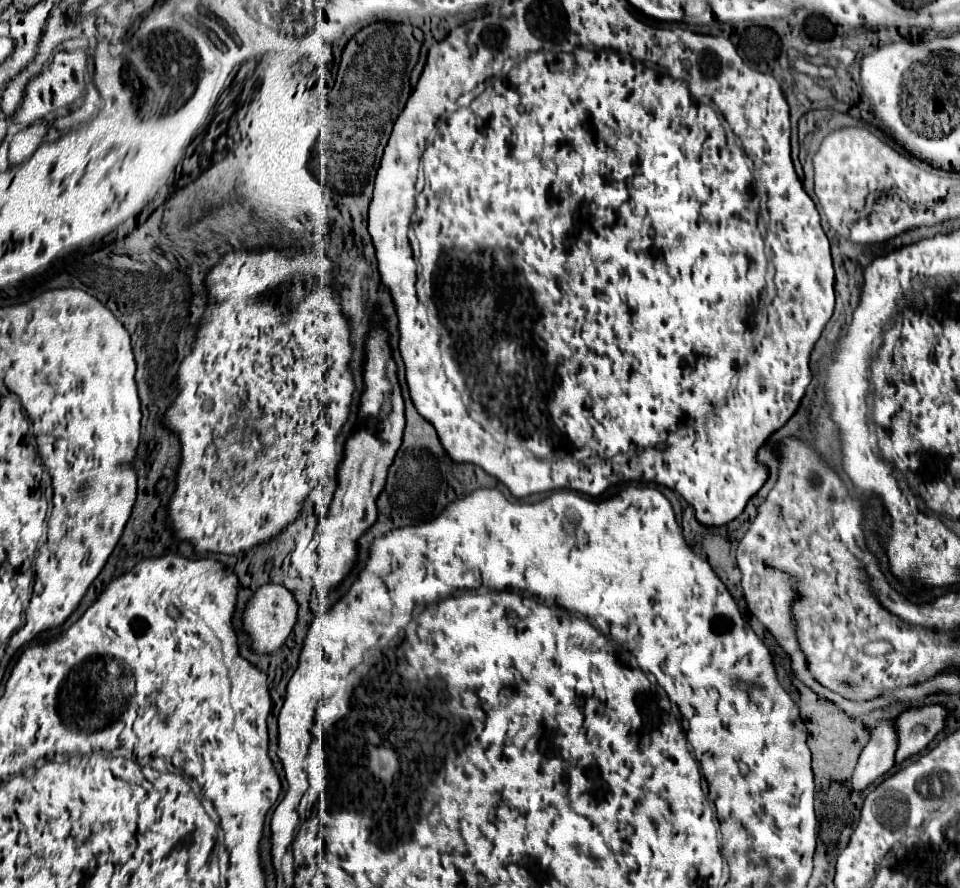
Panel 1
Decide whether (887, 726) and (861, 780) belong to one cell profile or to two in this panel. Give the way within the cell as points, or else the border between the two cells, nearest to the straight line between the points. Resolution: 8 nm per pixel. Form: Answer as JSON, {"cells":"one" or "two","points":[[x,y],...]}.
{"cells":"one","points":[[877,753]]}

